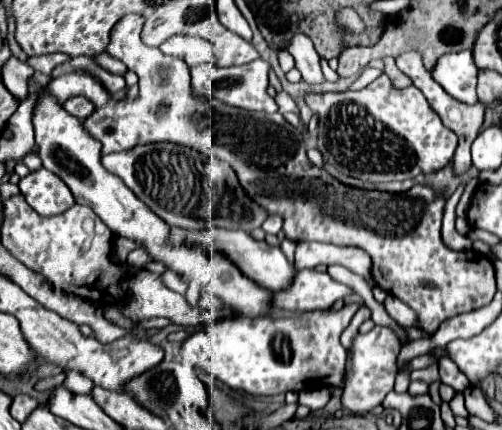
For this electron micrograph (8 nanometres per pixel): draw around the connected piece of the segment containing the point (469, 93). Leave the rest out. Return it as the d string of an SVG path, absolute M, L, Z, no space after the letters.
M472 51L450 53L438 59L432 77L442 85L442 89L466 105L476 105L476 85L478 85L478 67L474 63Z

